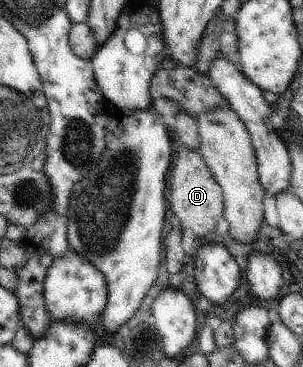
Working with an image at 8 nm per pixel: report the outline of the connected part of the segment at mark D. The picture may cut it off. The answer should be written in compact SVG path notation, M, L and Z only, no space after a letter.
M183 145L177 153L176 166L172 170L172 193L168 203L178 217L182 230L191 229L195 237L204 237L214 231L218 219L223 215L223 191L198 149Z

